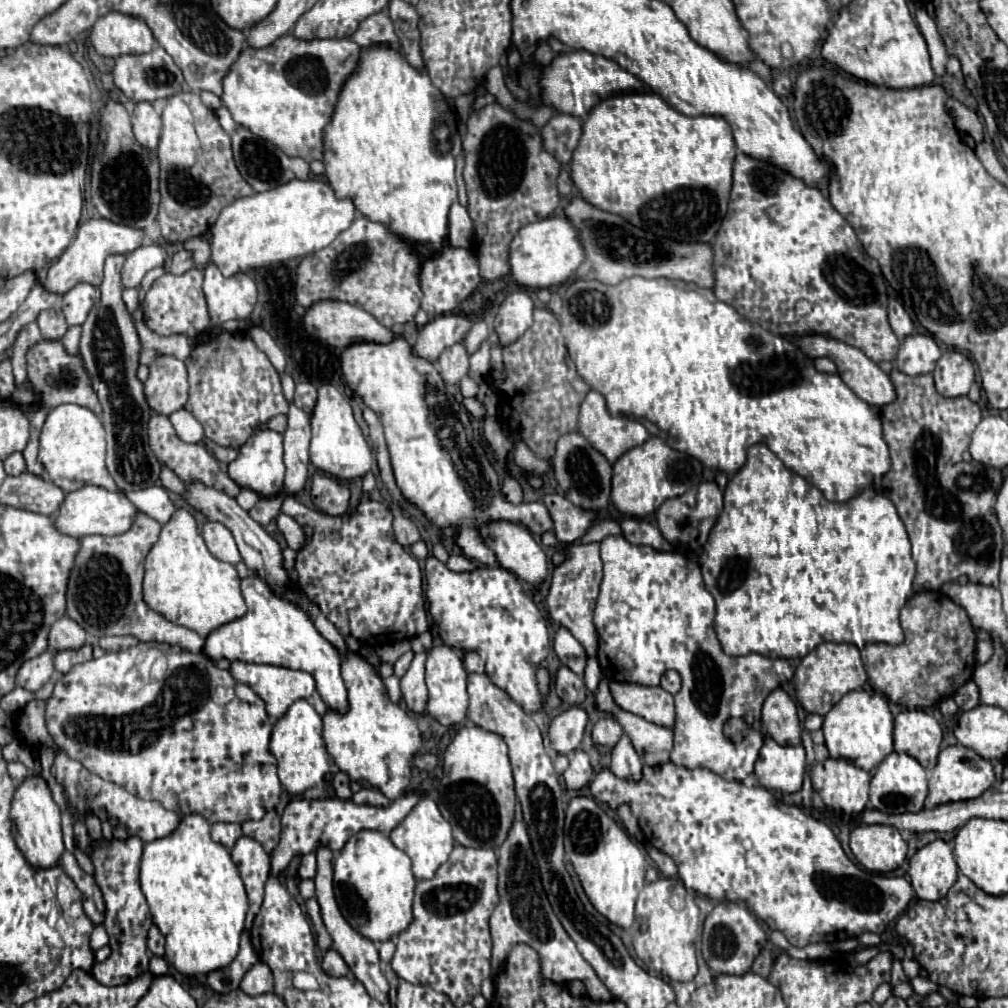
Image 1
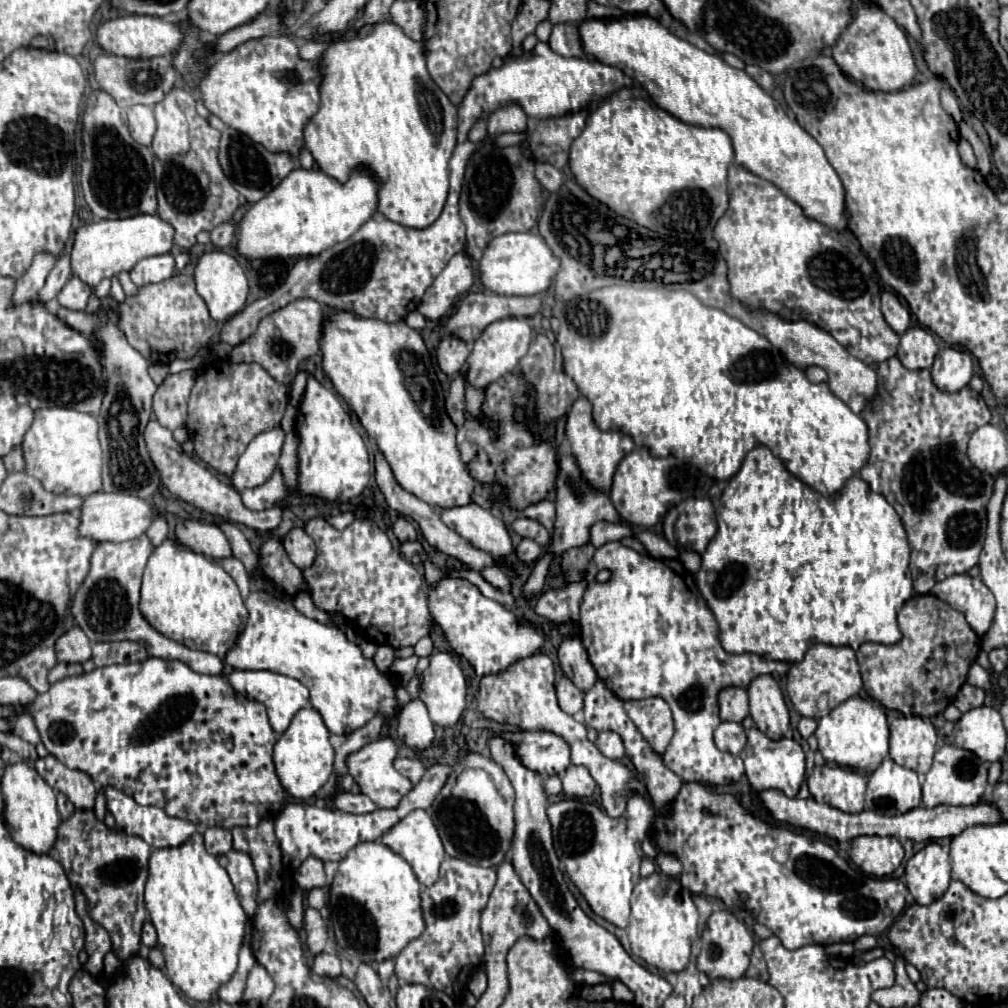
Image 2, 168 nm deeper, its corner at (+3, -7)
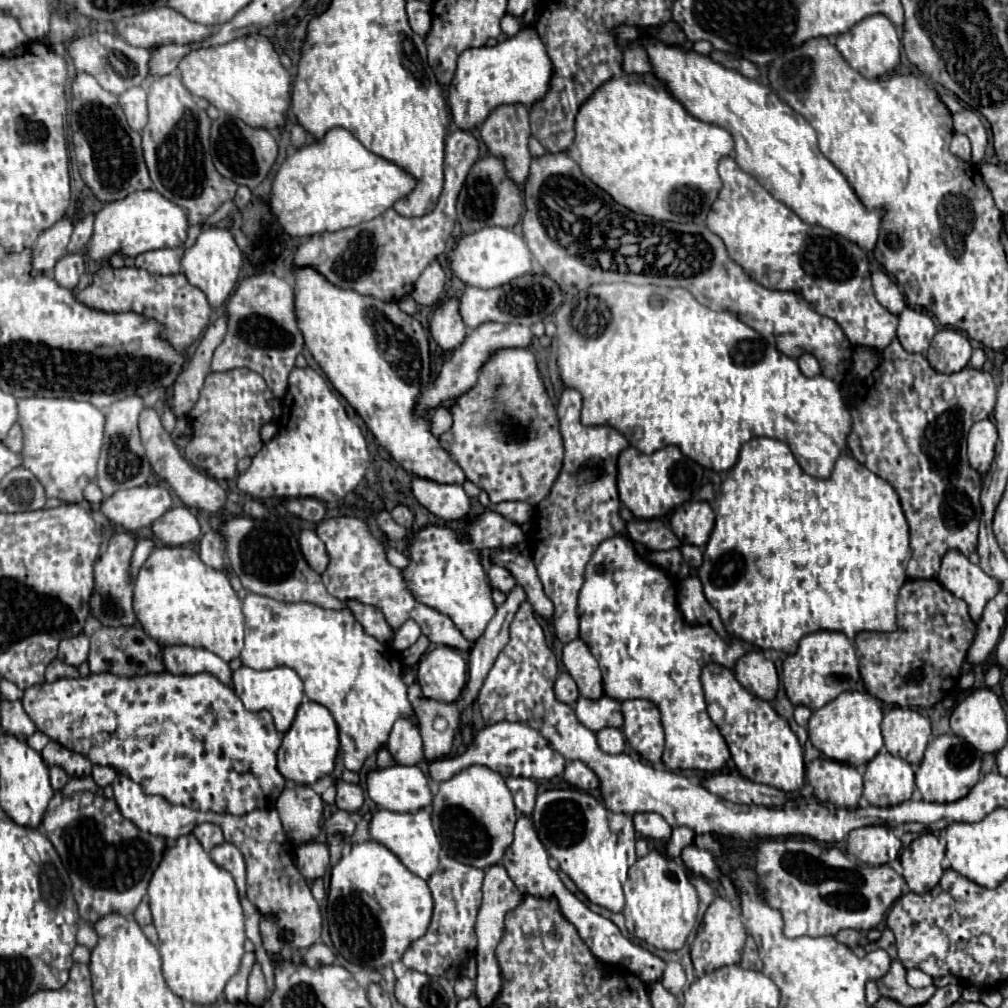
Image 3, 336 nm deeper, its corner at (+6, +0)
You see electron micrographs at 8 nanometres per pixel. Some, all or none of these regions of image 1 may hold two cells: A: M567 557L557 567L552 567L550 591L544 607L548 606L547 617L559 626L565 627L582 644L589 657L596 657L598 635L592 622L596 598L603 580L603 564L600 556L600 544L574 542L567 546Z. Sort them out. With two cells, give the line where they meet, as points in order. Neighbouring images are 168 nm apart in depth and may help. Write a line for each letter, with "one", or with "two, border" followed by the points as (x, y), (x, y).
A: one

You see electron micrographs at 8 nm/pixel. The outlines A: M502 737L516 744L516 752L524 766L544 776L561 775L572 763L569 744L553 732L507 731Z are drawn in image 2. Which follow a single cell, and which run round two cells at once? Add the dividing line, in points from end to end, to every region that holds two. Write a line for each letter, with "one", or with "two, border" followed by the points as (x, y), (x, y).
A: one

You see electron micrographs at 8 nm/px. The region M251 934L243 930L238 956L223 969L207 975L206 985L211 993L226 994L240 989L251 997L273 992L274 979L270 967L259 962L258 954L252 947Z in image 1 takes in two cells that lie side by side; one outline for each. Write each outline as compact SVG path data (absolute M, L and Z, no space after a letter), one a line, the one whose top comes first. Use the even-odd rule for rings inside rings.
M248 929L243 930L239 944L238 956L223 969L218 969L207 975L206 985L211 993L226 994L239 989L242 978L252 965L259 962L258 954L252 947L251 934Z
M256 962L245 973L245 977L239 985L239 989L251 997L273 992L274 979L270 967L264 962Z

